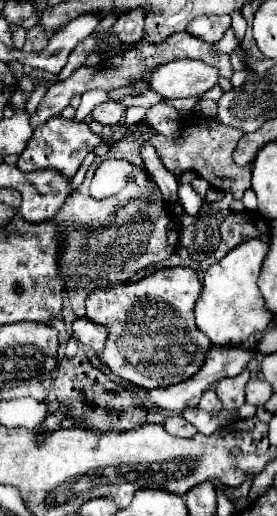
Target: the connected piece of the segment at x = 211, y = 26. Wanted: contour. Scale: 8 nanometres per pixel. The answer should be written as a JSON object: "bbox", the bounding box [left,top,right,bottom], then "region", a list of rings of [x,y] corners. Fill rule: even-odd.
{"bbox":[187,16,231,44],"region":[[[197,16],[187,24],[187,32],[207,44],[219,42],[231,28],[231,16]]]}

